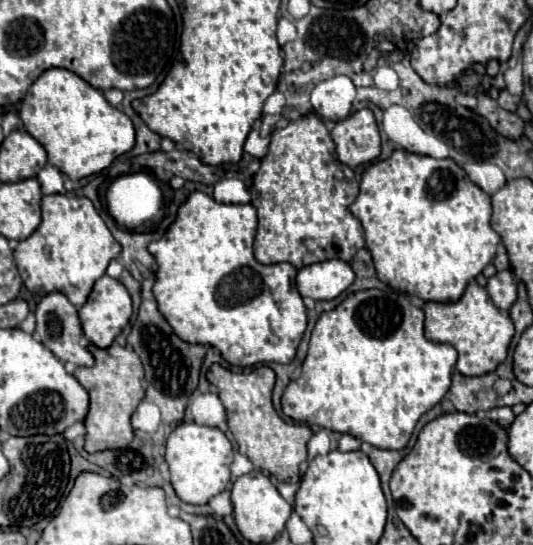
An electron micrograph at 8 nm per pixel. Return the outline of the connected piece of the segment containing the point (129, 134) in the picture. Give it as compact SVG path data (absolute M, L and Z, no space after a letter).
M50 68L36 78L20 104L20 118L28 134L44 146L48 162L72 180L98 174L118 156L132 150L136 142L132 120L110 106L102 90L64 68Z

